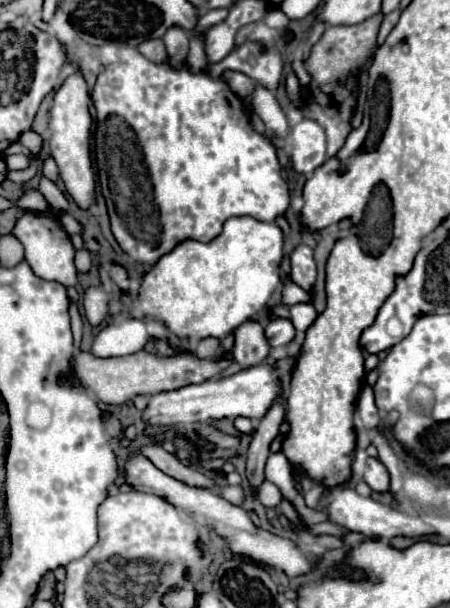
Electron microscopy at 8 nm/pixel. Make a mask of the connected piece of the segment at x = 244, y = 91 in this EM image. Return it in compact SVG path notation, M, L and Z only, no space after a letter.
M225 70L223 72L223 76L221 76L227 84L229 84L229 88L239 96L239 98L247 98L251 92L253 92L253 80L251 78L247 78L245 74L241 74L241 72L235 72L235 70Z

